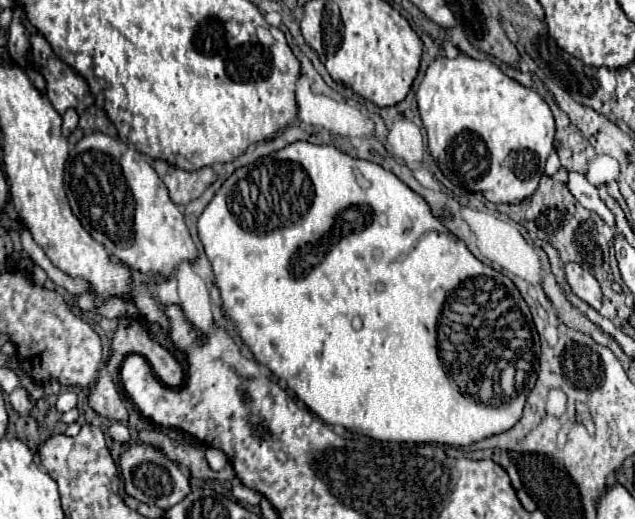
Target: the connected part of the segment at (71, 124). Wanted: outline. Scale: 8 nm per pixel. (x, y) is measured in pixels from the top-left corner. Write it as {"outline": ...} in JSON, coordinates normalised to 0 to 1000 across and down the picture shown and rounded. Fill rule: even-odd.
{"outline":[[[106,212],[99,220],[99,262],[109,266],[109,258],[121,247],[121,235],[124,235],[124,220],[118,212]]]}

